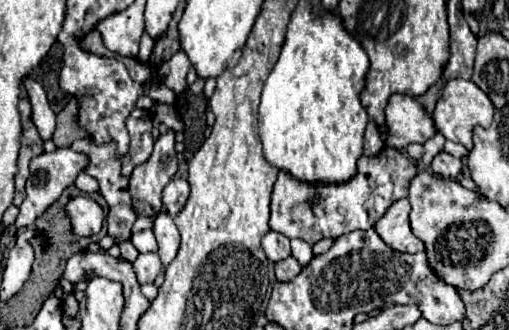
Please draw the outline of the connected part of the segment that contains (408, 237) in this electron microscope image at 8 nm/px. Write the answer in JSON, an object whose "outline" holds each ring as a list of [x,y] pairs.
{"outline":[[[401,198],[391,204],[385,216],[375,224],[375,232],[383,238],[383,242],[397,252],[421,252],[425,250],[423,242],[411,232],[409,226],[409,200]]]}

